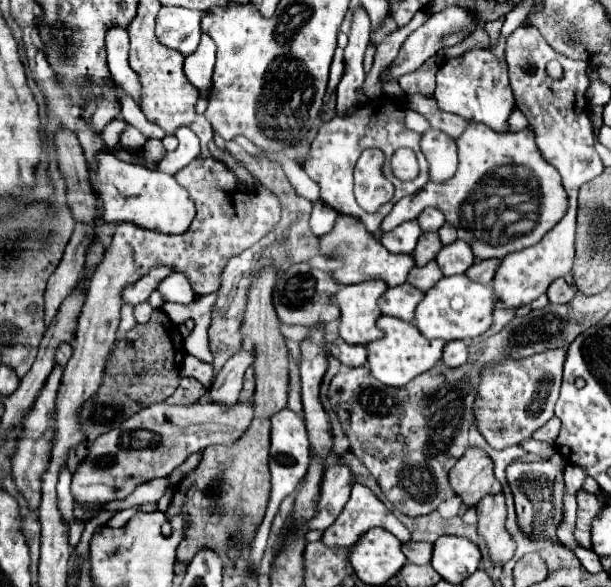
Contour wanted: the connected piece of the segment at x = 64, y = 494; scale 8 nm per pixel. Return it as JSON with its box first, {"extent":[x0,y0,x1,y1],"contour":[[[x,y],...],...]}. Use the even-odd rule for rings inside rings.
{"extent":[57,465,75,527],"contour":[[[61,465],[61,471],[59,471],[59,479],[57,483],[57,505],[59,505],[59,513],[65,521],[65,525],[69,527],[73,523],[73,507],[75,507],[75,501],[71,497],[71,471],[67,465]]]}

